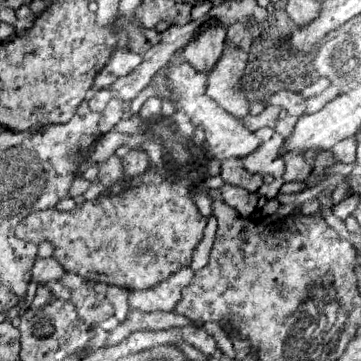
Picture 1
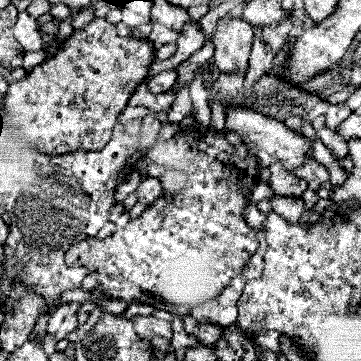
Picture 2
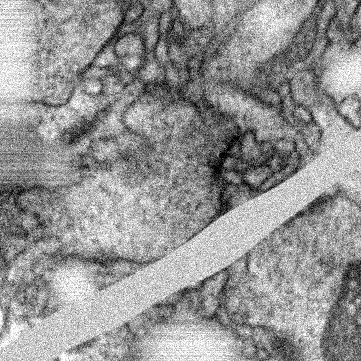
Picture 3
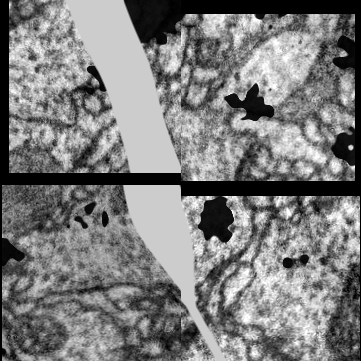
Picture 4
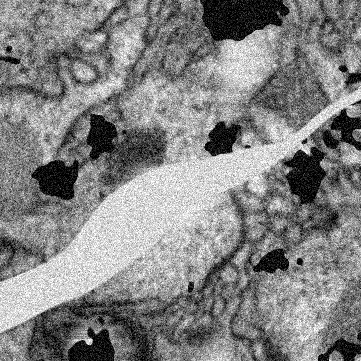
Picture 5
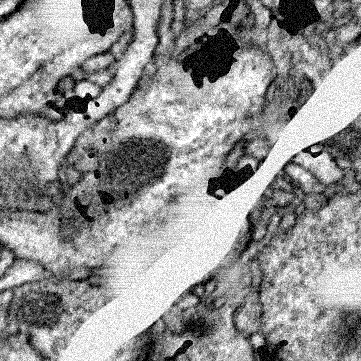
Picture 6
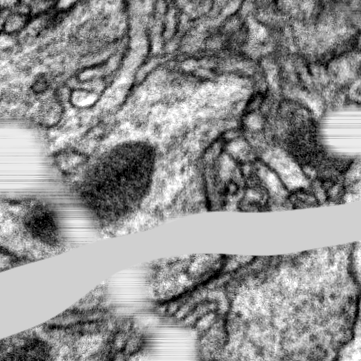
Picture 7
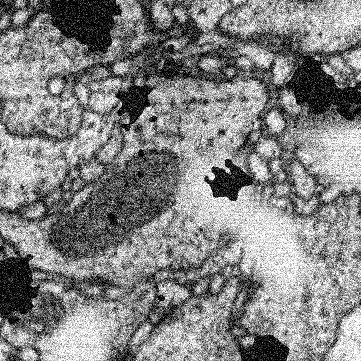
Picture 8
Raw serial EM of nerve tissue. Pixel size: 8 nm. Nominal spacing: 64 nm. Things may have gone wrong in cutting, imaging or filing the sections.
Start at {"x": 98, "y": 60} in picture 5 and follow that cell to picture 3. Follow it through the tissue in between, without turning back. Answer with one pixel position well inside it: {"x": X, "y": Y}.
{"x": 112, "y": 87}

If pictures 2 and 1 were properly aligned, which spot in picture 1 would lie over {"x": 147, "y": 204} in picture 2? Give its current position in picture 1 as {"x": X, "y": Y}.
{"x": 102, "y": 184}

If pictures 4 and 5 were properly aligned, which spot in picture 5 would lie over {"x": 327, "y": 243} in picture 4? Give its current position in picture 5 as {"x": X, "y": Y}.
{"x": 333, "y": 257}

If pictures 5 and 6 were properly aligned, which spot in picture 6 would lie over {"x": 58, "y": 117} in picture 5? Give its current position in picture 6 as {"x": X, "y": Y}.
{"x": 62, "y": 136}

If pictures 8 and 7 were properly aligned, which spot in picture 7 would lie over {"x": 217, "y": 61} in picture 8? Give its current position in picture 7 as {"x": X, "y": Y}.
{"x": 201, "y": 66}

